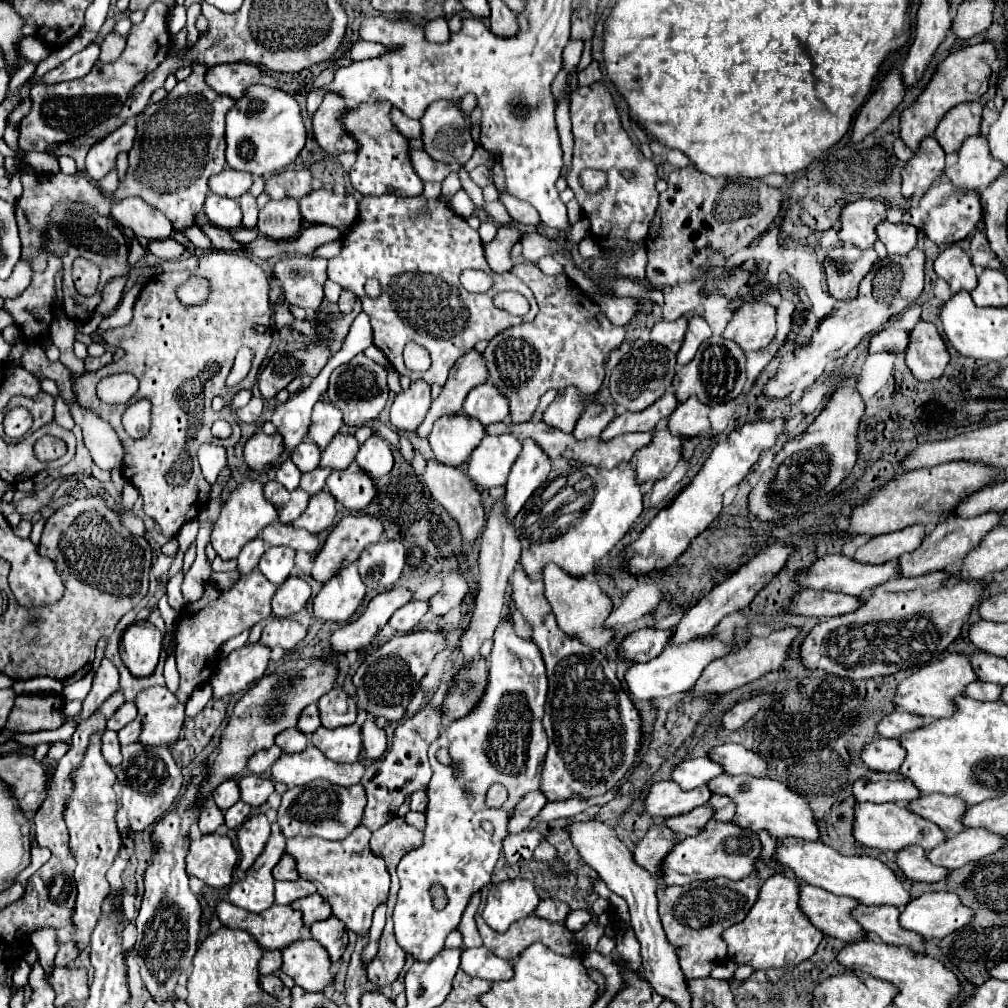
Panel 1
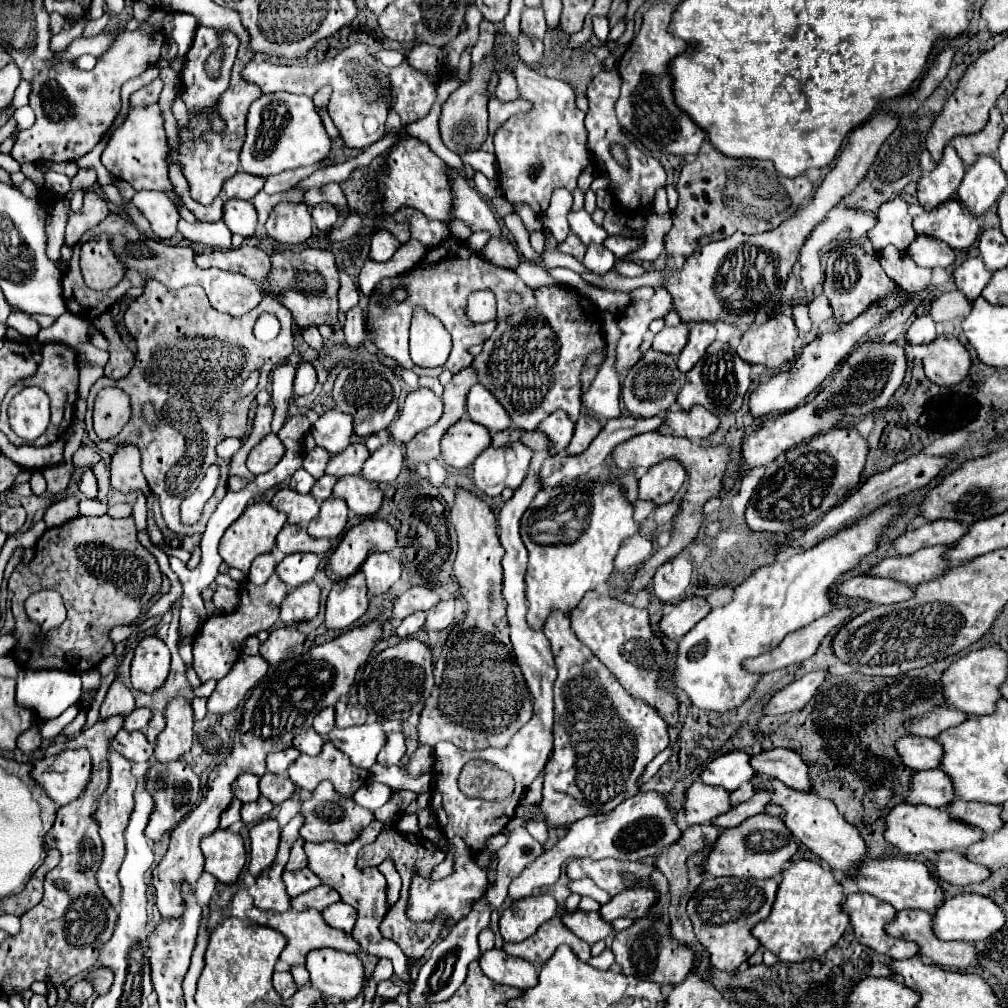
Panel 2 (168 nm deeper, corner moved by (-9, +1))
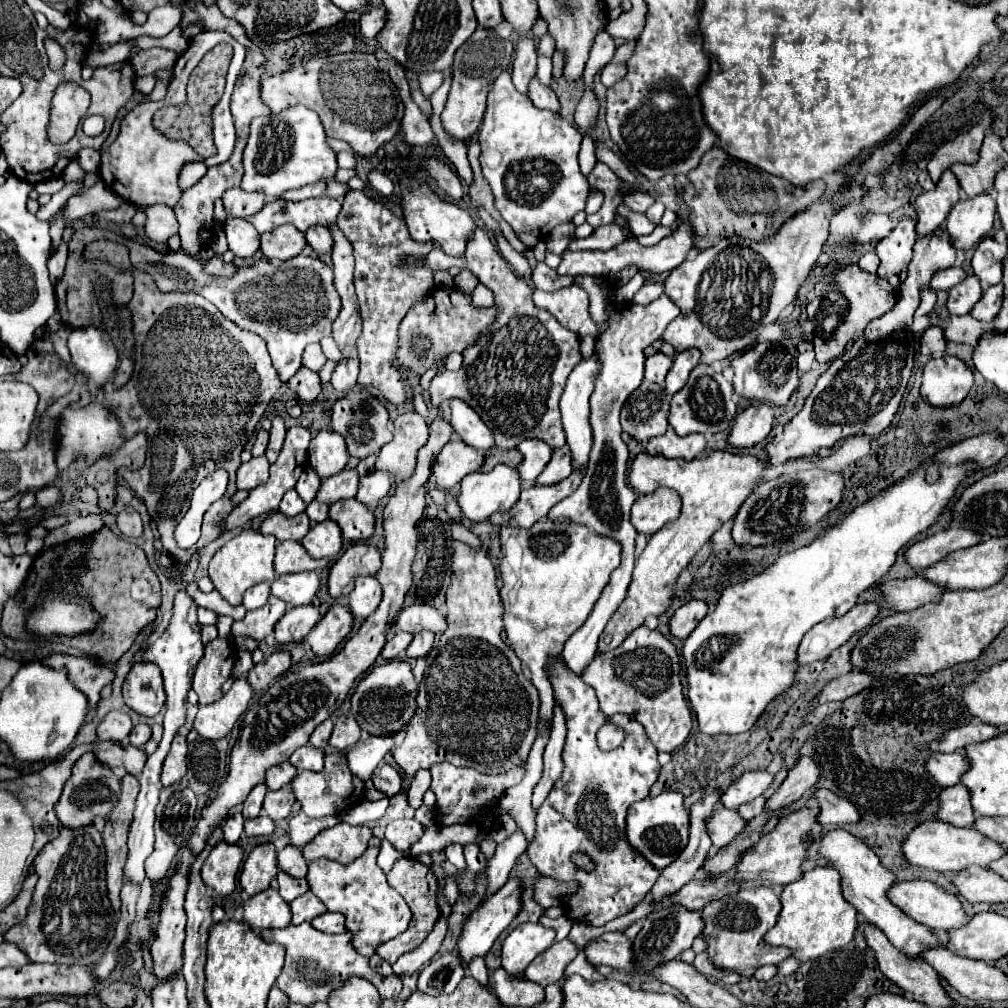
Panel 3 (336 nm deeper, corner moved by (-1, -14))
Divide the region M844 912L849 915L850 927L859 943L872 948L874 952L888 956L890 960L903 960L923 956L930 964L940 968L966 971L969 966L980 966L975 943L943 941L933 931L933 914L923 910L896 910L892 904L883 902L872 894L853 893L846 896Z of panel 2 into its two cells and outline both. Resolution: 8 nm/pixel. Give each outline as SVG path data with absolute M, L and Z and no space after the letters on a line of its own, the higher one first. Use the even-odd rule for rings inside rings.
M853 893L846 896L843 904L844 912L849 915L850 927L854 930L859 943L872 948L874 952L888 956L890 960L903 960L913 956L920 956L919 945L903 938L893 937L886 932L886 924L896 918L898 910L888 902L883 902L872 894Z
M900 910L896 918L891 923L886 924L886 932L897 938L903 938L919 945L920 955L926 957L930 964L940 966L940 968L966 971L969 966L980 966L975 943L963 941L943 941L936 936L933 931L933 914L923 910Z

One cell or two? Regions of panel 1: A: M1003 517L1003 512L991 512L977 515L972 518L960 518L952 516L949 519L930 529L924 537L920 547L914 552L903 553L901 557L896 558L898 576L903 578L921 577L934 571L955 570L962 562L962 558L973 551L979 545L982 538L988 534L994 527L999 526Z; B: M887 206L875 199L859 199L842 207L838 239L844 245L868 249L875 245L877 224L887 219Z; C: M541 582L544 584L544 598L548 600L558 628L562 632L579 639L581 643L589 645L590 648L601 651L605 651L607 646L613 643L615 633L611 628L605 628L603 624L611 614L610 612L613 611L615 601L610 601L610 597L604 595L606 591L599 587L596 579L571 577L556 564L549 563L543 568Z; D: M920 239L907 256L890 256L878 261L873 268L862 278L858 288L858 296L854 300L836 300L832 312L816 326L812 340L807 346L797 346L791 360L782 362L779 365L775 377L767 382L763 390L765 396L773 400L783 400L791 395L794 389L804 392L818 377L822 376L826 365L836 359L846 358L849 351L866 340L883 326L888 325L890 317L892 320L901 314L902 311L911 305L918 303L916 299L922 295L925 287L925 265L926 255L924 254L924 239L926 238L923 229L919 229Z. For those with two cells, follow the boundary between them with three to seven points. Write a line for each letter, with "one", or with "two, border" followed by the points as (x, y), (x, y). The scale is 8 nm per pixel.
A: one
B: one
C: one
D: one

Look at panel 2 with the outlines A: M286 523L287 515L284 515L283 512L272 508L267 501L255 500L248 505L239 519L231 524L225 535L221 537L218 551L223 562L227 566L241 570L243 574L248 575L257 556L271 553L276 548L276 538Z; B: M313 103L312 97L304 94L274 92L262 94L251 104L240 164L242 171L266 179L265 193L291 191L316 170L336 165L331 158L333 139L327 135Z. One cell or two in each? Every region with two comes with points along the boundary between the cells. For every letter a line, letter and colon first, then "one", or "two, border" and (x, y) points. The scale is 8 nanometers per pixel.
A: one
B: two, border (330, 156), (308, 166), (299, 166), (271, 174), (266, 179)

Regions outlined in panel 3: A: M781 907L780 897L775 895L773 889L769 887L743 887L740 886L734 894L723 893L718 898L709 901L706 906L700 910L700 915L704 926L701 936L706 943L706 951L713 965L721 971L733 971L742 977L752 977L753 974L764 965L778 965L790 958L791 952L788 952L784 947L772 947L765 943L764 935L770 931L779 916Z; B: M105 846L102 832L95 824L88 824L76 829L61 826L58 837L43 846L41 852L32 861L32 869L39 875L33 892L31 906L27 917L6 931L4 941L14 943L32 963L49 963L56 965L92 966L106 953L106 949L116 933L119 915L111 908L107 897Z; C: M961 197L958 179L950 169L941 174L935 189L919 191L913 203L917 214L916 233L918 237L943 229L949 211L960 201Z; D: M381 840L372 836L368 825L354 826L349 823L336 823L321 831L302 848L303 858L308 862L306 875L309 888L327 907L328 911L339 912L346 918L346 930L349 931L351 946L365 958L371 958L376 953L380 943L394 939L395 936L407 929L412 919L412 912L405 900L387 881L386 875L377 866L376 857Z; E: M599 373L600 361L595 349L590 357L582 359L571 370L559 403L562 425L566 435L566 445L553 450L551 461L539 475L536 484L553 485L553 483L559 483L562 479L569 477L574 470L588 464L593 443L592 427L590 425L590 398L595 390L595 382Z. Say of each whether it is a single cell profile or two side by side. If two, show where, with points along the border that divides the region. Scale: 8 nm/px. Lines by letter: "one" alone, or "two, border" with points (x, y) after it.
A: one
B: one
C: one
D: two, border (372, 836), (364, 850), (347, 864), (325, 857), (314, 858), (308, 862)
E: two, border (567, 445), (571, 453), (573, 470)

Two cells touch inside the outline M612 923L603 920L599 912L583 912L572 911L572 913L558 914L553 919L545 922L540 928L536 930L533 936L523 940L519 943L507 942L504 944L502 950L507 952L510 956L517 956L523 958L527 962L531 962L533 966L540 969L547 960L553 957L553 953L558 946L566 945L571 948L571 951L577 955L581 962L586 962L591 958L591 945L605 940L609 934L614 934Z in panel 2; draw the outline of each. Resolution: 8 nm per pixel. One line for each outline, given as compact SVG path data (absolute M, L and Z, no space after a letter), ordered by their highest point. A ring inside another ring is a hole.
M572 911L561 914L561 920L571 932L577 935L587 945L605 940L609 934L614 934L612 923L603 920L599 912Z
M561 914L555 915L553 919L545 922L527 940L519 943L507 942L502 950L510 956L523 958L540 969L547 960L553 957L555 949L562 945L571 948L581 962L587 963L591 958L591 945L587 945L584 940L581 940L563 924Z

